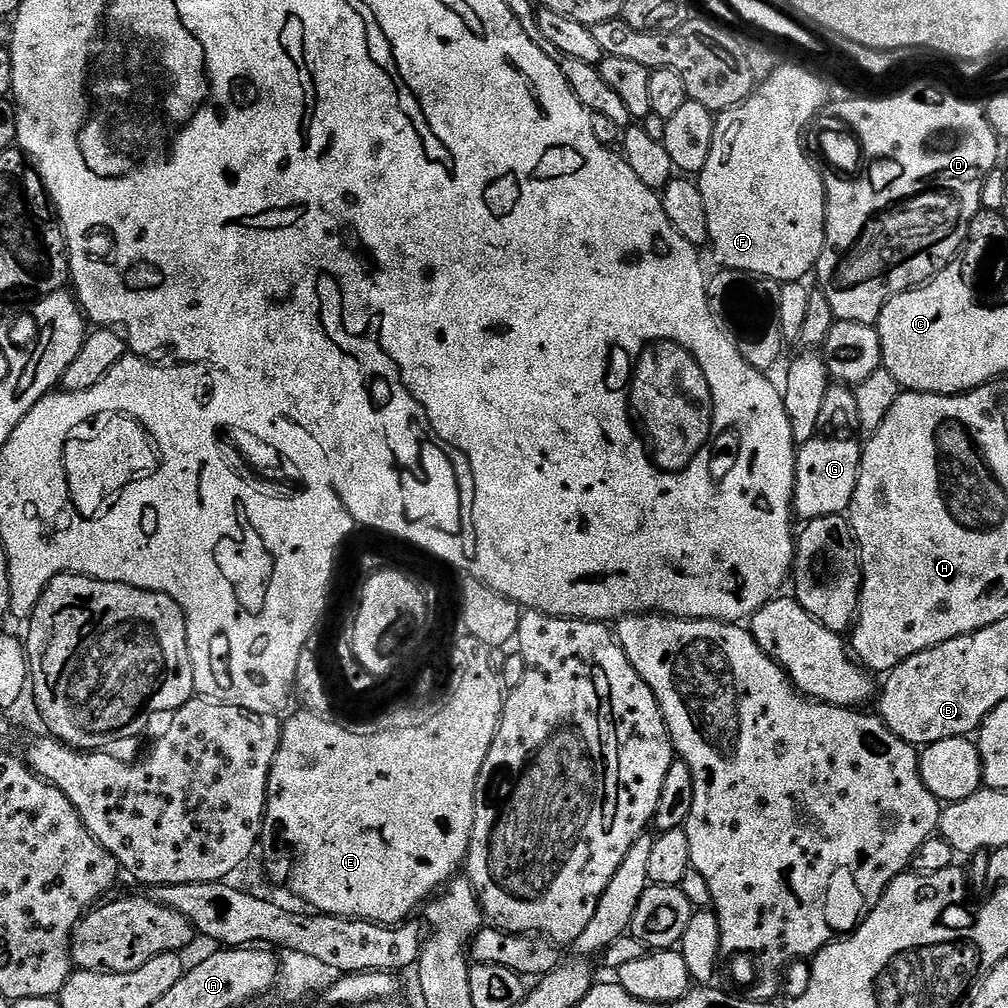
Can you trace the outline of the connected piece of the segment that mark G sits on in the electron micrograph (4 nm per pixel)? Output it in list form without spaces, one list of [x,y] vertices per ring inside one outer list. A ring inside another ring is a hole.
[[[817,438],[799,445],[792,499],[792,510],[797,521],[844,516],[851,509],[854,490],[858,486],[861,451],[861,445],[856,445],[852,438]]]

